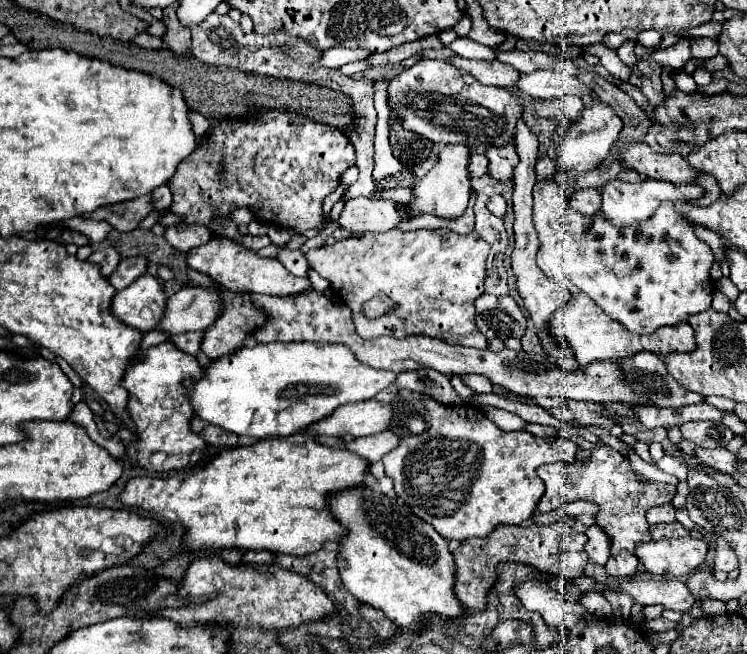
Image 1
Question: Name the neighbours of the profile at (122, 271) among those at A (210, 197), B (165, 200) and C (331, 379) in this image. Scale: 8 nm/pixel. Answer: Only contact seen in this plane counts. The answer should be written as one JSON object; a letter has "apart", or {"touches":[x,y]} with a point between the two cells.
{"A":"apart","B":"apart","C":"apart"}

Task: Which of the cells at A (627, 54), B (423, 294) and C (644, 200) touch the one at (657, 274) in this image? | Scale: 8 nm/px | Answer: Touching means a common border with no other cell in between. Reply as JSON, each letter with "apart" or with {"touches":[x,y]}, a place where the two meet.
{"A":"apart","B":"apart","C":{"touches":[637,221]}}

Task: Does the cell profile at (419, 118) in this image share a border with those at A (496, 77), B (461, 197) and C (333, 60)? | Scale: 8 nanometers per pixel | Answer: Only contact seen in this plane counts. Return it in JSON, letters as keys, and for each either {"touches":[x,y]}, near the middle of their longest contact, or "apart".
{"A":{"touches":[474,76]},"B":{"touches":[461,143]},"C":"apart"}

